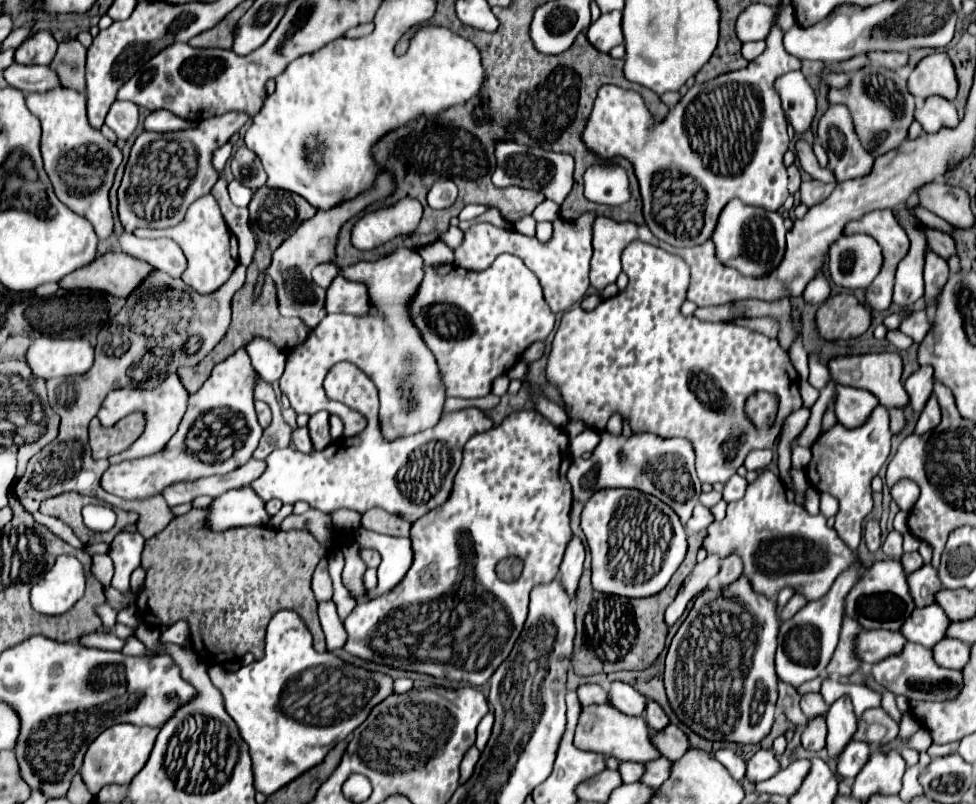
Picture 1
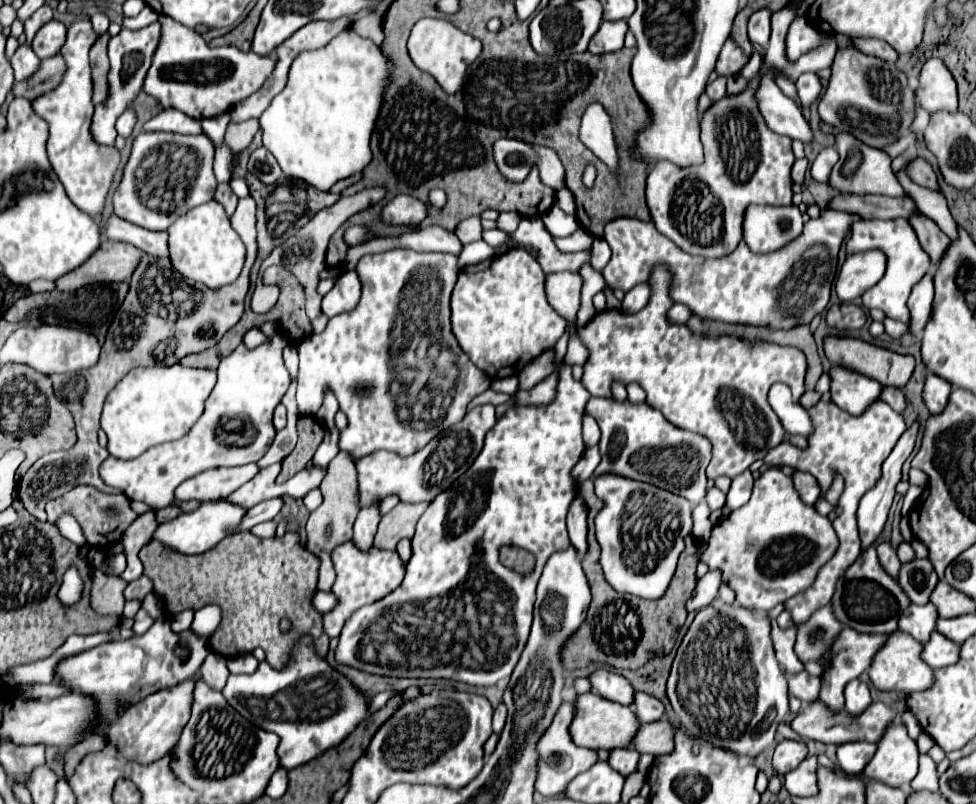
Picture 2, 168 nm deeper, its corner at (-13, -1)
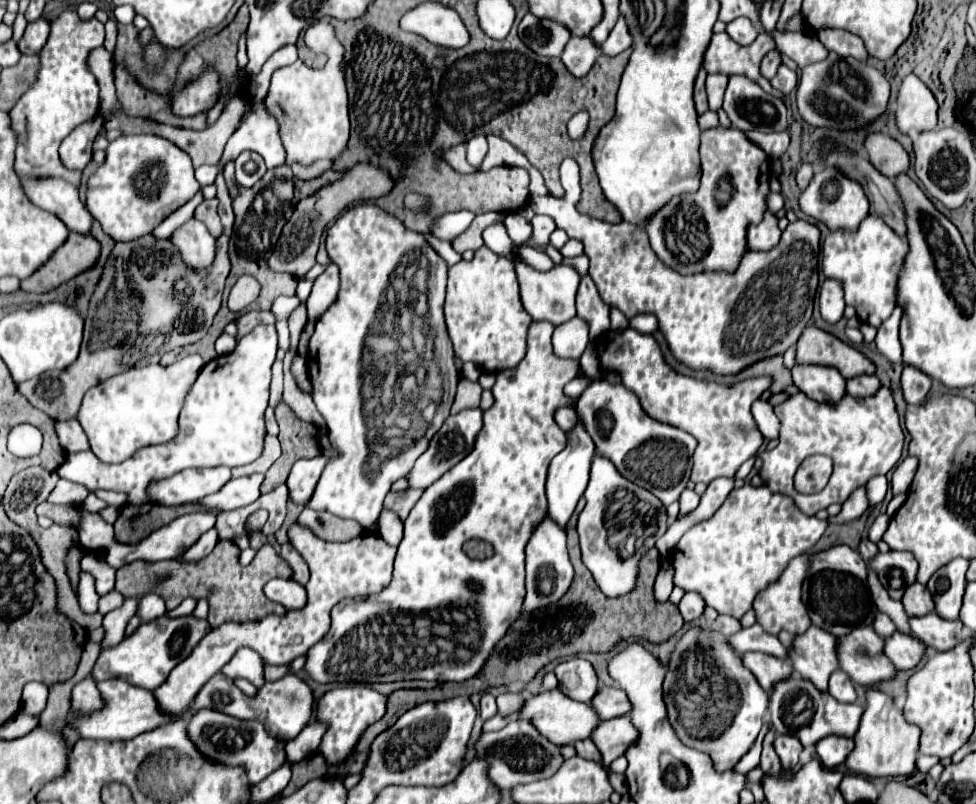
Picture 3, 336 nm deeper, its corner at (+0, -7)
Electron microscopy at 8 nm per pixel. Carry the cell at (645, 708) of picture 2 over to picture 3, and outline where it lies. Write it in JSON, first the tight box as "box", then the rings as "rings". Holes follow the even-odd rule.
{"box":[590,687,630,719],"rings":[[[600,687],[590,705],[594,707],[598,719],[612,719],[630,713],[628,695],[618,687]]]}

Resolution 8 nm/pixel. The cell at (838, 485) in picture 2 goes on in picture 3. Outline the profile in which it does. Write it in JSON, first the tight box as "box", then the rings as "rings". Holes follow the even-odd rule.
{"box":[796,455,832,493],"rings":[[[812,455],[802,461],[796,471],[796,491],[800,493],[818,493],[826,487],[832,475],[832,459],[824,455]]]}

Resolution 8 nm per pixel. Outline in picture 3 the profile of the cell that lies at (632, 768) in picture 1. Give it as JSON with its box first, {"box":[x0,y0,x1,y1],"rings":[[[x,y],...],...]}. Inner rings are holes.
{"box":[574,739,600,763],"rings":[[[582,739],[578,743],[574,743],[574,749],[580,757],[584,759],[592,759],[592,761],[598,761],[600,763],[600,751],[596,749],[596,745],[590,741],[590,739]]]}

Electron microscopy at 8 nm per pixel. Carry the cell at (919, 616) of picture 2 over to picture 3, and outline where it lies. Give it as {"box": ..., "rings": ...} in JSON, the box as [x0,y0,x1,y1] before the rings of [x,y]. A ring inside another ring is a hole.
{"box":[872,613,896,637],"rings":[[[878,613],[878,615],[874,617],[872,627],[874,627],[874,631],[876,631],[880,637],[888,637],[888,635],[892,635],[892,633],[896,631],[894,623],[892,623],[892,621],[890,621],[890,617],[888,617],[888,615],[884,615],[884,613]]]}

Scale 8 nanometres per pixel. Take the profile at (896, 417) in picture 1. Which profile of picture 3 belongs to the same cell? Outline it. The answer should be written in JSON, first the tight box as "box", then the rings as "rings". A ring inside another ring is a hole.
{"box":[846,375,880,397],"rings":[[[858,375],[854,379],[846,379],[846,393],[852,397],[874,395],[878,385],[880,385],[880,381],[876,375]]]}

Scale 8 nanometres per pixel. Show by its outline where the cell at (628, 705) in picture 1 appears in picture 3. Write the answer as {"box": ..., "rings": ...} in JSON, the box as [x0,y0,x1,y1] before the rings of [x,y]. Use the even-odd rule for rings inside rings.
{"box":[554,658,598,703],"rings":[[[570,658],[560,663],[554,673],[558,677],[558,689],[574,701],[590,703],[598,691],[598,677],[586,659]]]}

